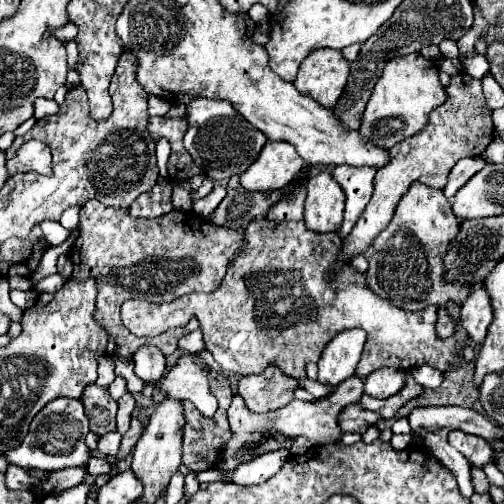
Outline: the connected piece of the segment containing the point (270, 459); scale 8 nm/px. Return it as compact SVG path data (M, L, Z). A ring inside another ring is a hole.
M280 448L280 450L274 450L274 452L266 452L266 454L250 460L250 462L244 462L234 470L212 468L212 470L206 470L206 472L198 472L196 480L208 482L208 484L230 480L230 482L236 482L238 486L254 486L254 484L260 484L260 482L272 478L276 474L276 470L280 470L282 464L290 456L292 456L290 450Z

